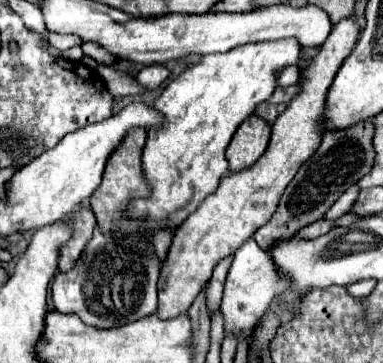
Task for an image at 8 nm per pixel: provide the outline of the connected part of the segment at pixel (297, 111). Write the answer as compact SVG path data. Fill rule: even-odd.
M355 18L341 20L333 26L321 52L309 62L309 66L301 70L303 92L297 94L295 100L291 100L291 104L287 106L287 110L275 120L269 146L263 152L261 160L257 160L251 168L245 168L243 172L231 172L229 176L223 176L217 192L207 196L199 204L199 208L189 214L189 218L177 228L175 240L171 242L167 260L161 266L161 276L157 282L157 316L161 320L187 314L197 294L211 280L213 268L225 256L231 256L247 238L253 236L259 226L263 226L273 216L287 184L293 180L301 164L309 160L309 156L315 152L323 138L319 124L323 120L325 96L343 60L351 54L357 42L357 32L359 28Z

